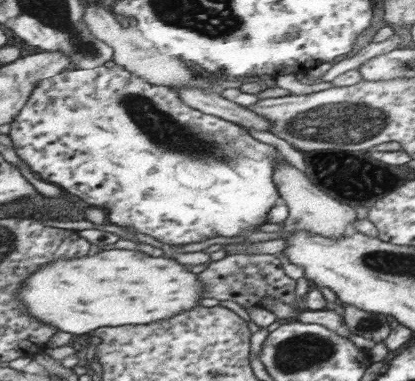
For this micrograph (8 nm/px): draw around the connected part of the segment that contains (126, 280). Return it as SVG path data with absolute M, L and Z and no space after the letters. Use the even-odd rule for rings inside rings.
M102 250L92 256L80 256L74 260L56 260L30 274L30 280L18 291L19 300L27 314L44 325L56 326L60 332L72 335L93 334L100 326L124 326L124 324L150 324L172 318L184 310L198 306L202 286L196 274L188 272L186 266L168 260L152 258L144 252L134 250Z

